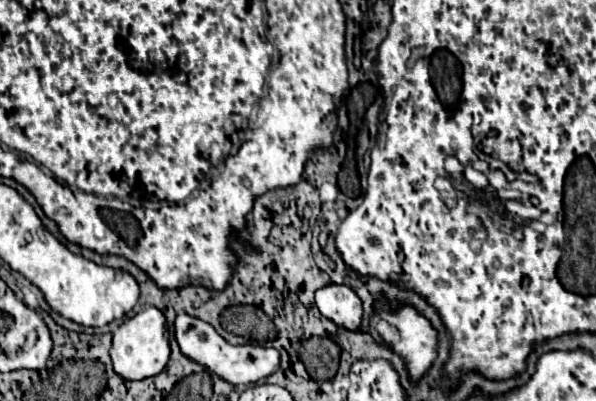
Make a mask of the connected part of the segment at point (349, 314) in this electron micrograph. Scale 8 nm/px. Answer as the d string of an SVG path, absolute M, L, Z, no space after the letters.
M326 285L316 291L316 307L320 313L348 331L362 327L362 301L348 285Z

